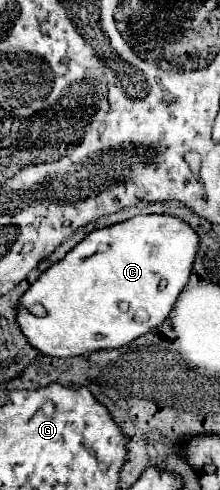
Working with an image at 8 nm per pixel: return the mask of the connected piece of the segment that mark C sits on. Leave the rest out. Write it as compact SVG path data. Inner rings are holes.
M136 215L122 223L94 229L64 259L48 267L20 297L16 323L28 343L48 357L88 355L98 349L112 349L130 343L164 323L170 315L178 293L192 275L198 253L198 233L174 215ZM42 305L44 315L34 315L32 307Z

